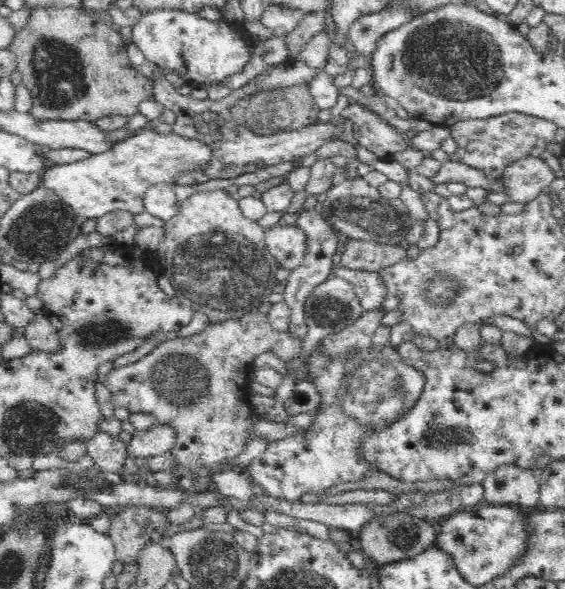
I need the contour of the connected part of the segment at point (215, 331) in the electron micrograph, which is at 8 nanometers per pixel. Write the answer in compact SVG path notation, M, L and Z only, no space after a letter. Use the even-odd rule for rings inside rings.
M253 310L240 319L226 319L224 322L207 324L200 334L168 340L136 362L111 368L105 385L113 394L112 403L116 408L128 409L132 414L153 414L156 423L172 424L176 427L176 440L170 451L178 459L180 470L172 470L170 474L179 481L187 468L196 472L201 468L214 469L246 452L248 440L252 438L252 428L260 420L251 410L245 397L244 380L248 376L248 364L268 351L272 351L282 361L290 362L300 354L302 345L302 341L296 341L287 331L276 332L270 329L267 318Z

